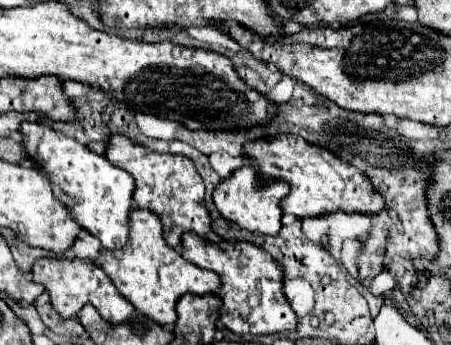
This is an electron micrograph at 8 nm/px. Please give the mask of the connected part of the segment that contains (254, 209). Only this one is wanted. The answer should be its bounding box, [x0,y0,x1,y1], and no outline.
[213,164,289,236]

